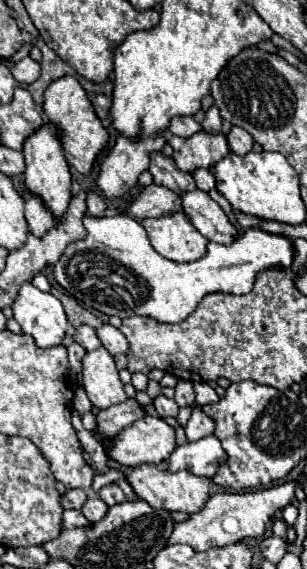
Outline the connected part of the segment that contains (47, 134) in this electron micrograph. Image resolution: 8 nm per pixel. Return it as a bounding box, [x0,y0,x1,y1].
[22,124,72,218]

